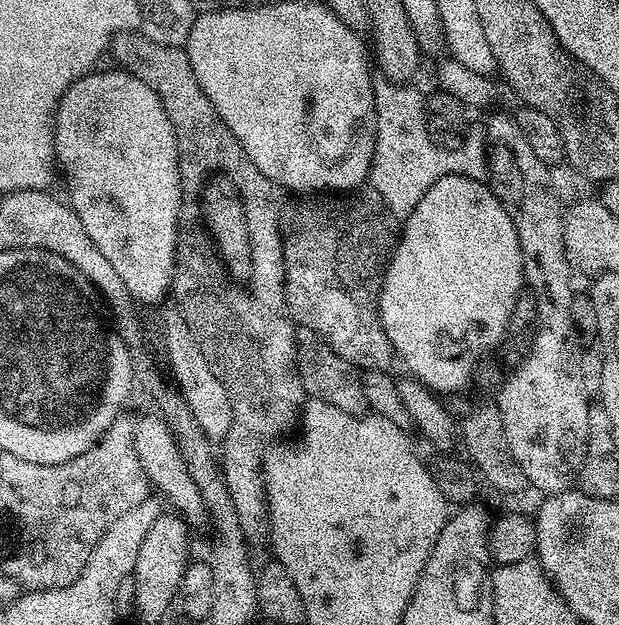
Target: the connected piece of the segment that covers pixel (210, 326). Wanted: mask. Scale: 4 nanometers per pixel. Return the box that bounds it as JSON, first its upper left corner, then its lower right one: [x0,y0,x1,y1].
[111,31,307,544]

